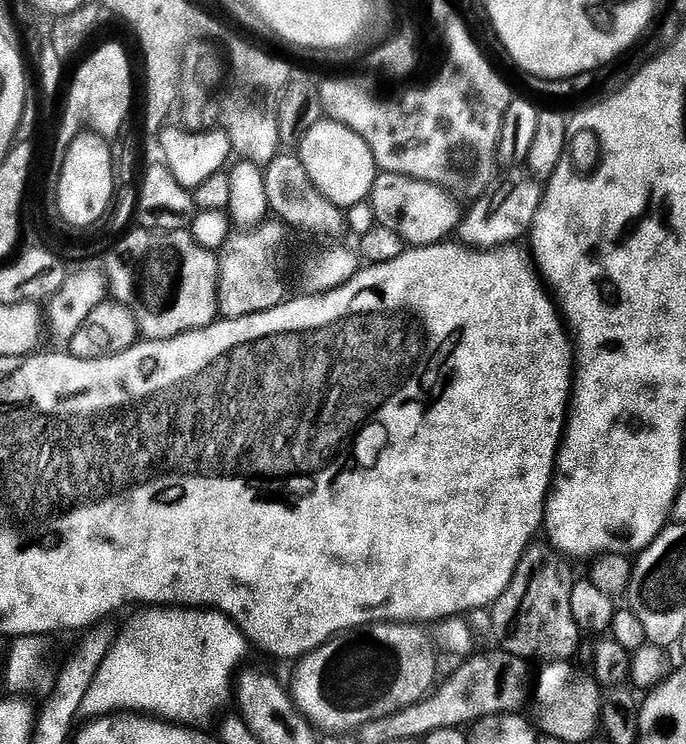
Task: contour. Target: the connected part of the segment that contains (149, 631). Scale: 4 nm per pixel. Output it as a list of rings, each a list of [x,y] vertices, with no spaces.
[[[144,606],[141,612],[129,622],[128,626],[119,631],[115,642],[112,644],[110,654],[106,654],[106,662],[98,670],[94,682],[90,682],[90,690],[82,698],[80,711],[88,718],[103,718],[109,714],[147,714],[152,718],[159,718],[165,722],[175,722],[180,726],[204,726],[215,712],[220,712],[228,704],[228,699],[234,696],[234,677],[237,675],[236,667],[248,656],[250,645],[240,627],[229,616],[217,612],[207,606]]]

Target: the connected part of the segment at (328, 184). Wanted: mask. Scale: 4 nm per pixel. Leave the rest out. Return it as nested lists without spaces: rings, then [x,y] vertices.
[[[327,118],[311,125],[299,137],[298,155],[302,166],[306,166],[306,174],[318,186],[318,190],[330,202],[334,202],[338,207],[347,209],[358,202],[368,200],[372,195],[372,187],[378,175],[376,159],[374,154],[370,154],[370,146],[362,142],[354,130],[350,130],[345,124],[337,124],[334,120]]]

